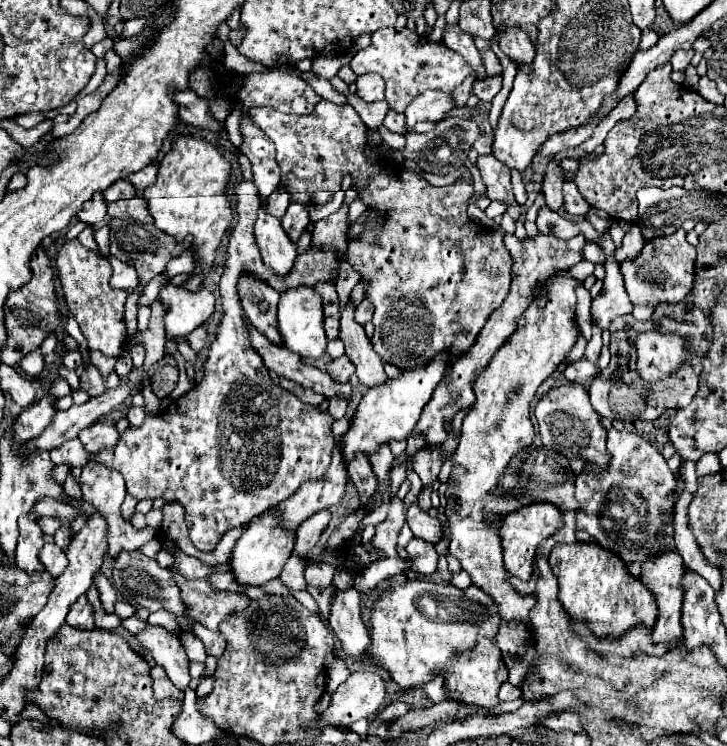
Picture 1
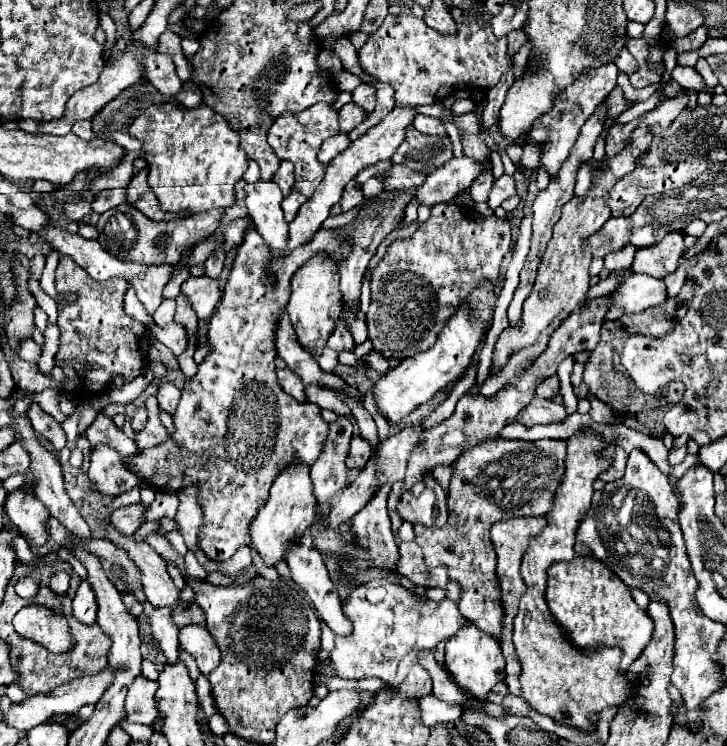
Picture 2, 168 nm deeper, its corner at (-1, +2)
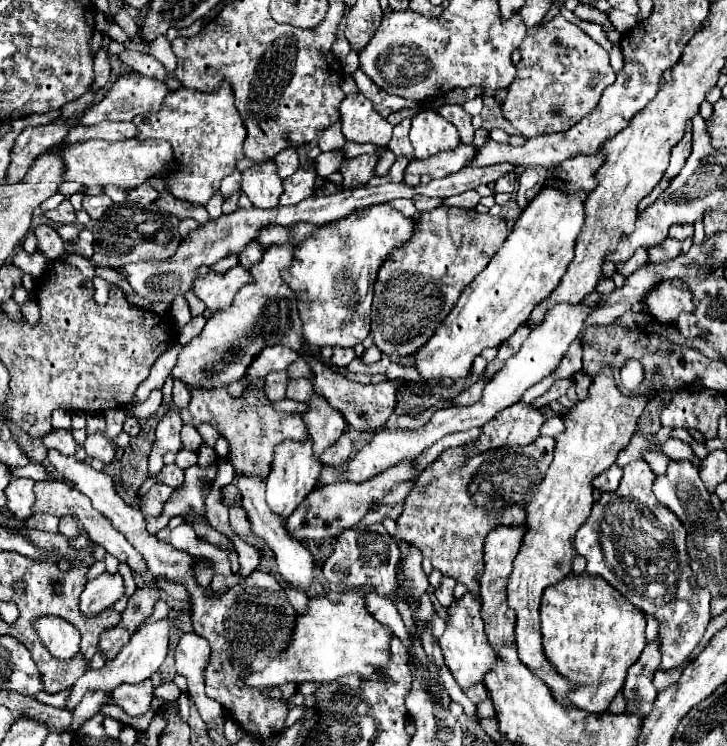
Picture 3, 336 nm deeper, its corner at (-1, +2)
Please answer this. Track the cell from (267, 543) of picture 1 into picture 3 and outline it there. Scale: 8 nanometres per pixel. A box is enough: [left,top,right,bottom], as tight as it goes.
[266,441,322,521]

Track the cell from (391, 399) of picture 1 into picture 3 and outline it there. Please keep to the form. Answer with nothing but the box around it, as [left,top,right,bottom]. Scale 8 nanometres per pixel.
[414,151,604,383]

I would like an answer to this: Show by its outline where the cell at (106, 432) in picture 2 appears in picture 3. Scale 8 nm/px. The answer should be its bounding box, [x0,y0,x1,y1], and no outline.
[86,413,106,433]

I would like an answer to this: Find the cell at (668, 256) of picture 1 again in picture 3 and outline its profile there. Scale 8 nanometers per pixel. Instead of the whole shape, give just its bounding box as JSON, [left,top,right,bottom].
[648,237,682,265]

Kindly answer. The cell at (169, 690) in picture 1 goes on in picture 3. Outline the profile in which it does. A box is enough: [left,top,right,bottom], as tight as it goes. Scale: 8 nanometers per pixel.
[112,679,154,717]

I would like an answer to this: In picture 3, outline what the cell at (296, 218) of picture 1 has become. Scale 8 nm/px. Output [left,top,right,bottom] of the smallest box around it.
[280,169,316,205]

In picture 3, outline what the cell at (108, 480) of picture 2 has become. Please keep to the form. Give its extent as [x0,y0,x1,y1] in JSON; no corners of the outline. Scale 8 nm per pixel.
[84,433,118,465]

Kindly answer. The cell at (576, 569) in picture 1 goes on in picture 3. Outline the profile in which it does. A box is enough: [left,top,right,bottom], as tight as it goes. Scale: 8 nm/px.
[542,573,646,713]

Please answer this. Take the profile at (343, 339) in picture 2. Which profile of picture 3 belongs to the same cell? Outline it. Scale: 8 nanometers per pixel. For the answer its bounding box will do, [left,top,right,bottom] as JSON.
[330,347,356,367]

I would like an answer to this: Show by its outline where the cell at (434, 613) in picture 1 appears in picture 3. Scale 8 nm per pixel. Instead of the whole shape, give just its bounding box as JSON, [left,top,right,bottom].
[246,591,394,689]

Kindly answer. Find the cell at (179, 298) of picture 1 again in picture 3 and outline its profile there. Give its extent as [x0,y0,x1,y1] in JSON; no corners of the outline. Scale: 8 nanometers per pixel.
[194,265,252,313]

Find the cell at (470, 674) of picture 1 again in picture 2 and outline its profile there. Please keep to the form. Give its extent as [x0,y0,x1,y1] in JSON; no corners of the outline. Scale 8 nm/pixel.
[446,625,504,701]

